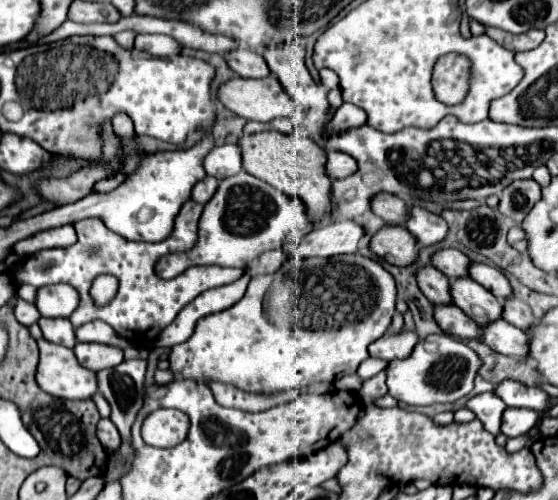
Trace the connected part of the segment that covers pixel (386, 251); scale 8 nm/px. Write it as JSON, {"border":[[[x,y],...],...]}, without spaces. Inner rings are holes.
{"border":[[[382,226],[372,234],[370,248],[394,266],[410,266],[418,260],[416,238],[404,226]]]}

